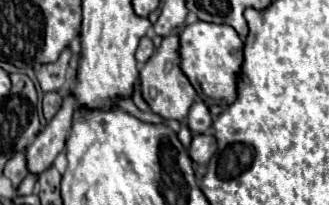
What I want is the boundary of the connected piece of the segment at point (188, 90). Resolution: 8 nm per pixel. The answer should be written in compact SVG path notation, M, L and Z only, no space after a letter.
M178 35L164 37L160 51L156 51L152 55L152 59L148 59L148 63L140 71L140 93L142 93L144 101L148 103L152 113L156 113L168 121L172 121L172 119L184 121L190 111L190 105L196 99L194 87L188 83L188 79L184 79L184 75L180 75L180 65L178 65L180 59L176 55L176 47L178 47Z

